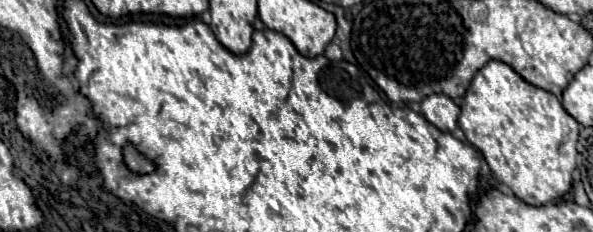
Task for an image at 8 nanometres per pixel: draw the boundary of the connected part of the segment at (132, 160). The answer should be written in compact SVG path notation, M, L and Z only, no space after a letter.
M127 146L123 150L123 156L125 156L125 164L133 170L133 172L139 172L139 174L147 174L147 172L153 172L153 162L149 162L147 158L143 158L133 146Z

